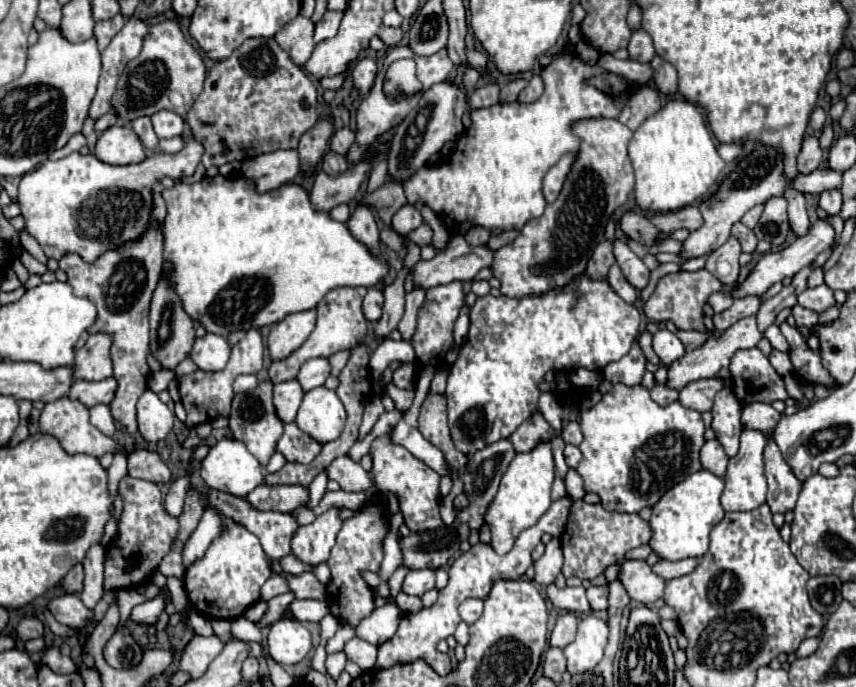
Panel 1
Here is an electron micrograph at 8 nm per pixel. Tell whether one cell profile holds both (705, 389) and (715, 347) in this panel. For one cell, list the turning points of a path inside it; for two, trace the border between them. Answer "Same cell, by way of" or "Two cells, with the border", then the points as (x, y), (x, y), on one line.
Two cells, with the border (679, 391), (682, 390), (684, 386), (690, 384), (690, 382), (697, 382), (700, 380), (705, 380), (714, 377)

